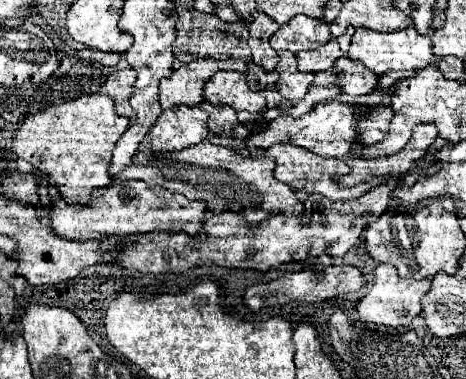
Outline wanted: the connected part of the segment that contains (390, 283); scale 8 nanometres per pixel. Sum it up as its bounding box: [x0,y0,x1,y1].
[357,265,431,327]

